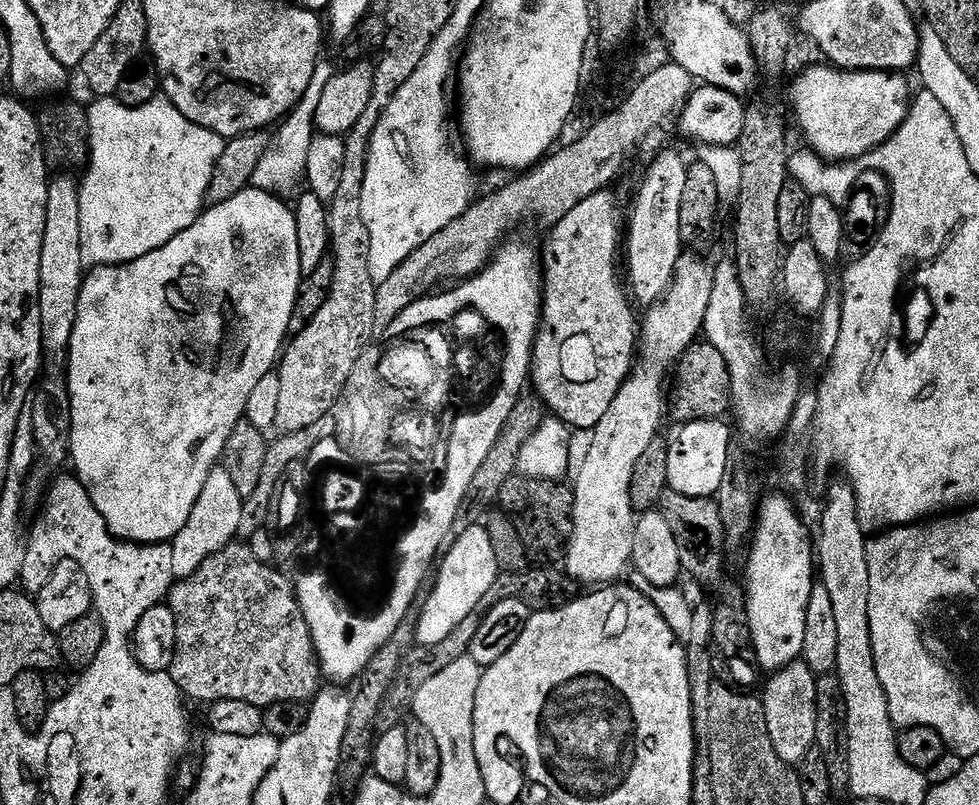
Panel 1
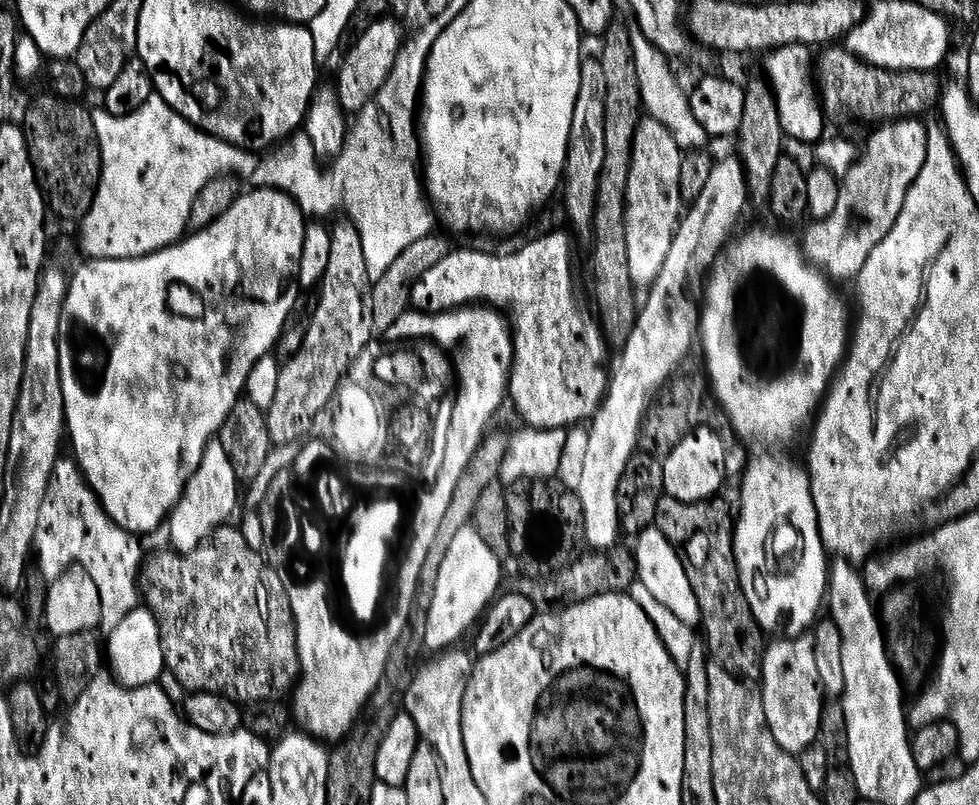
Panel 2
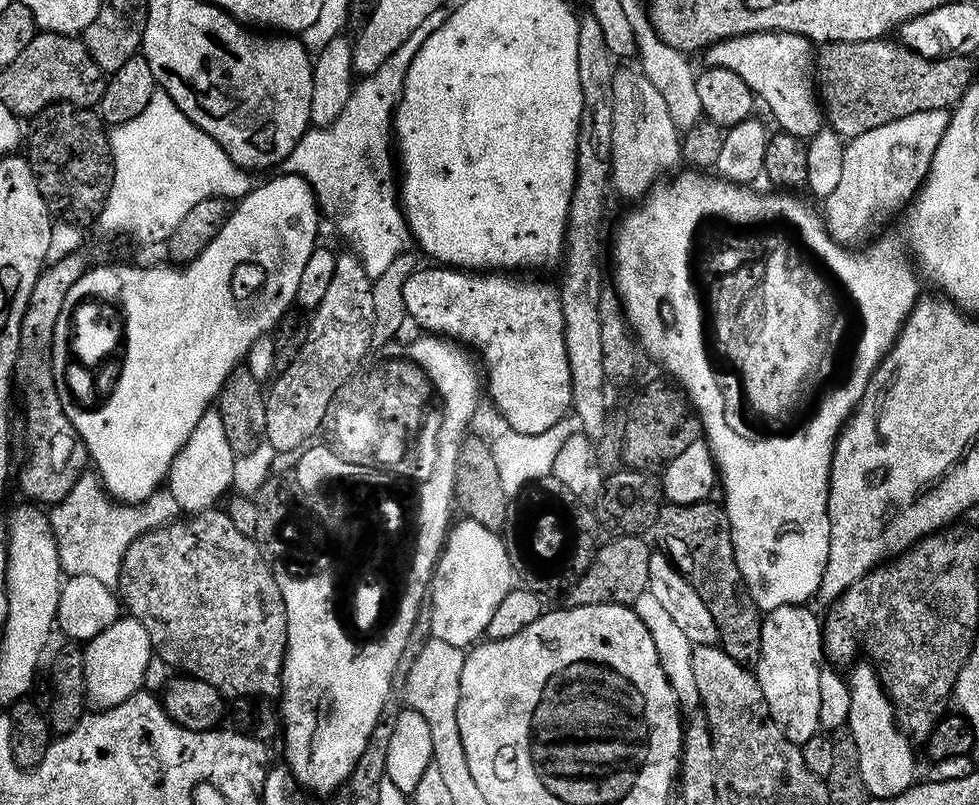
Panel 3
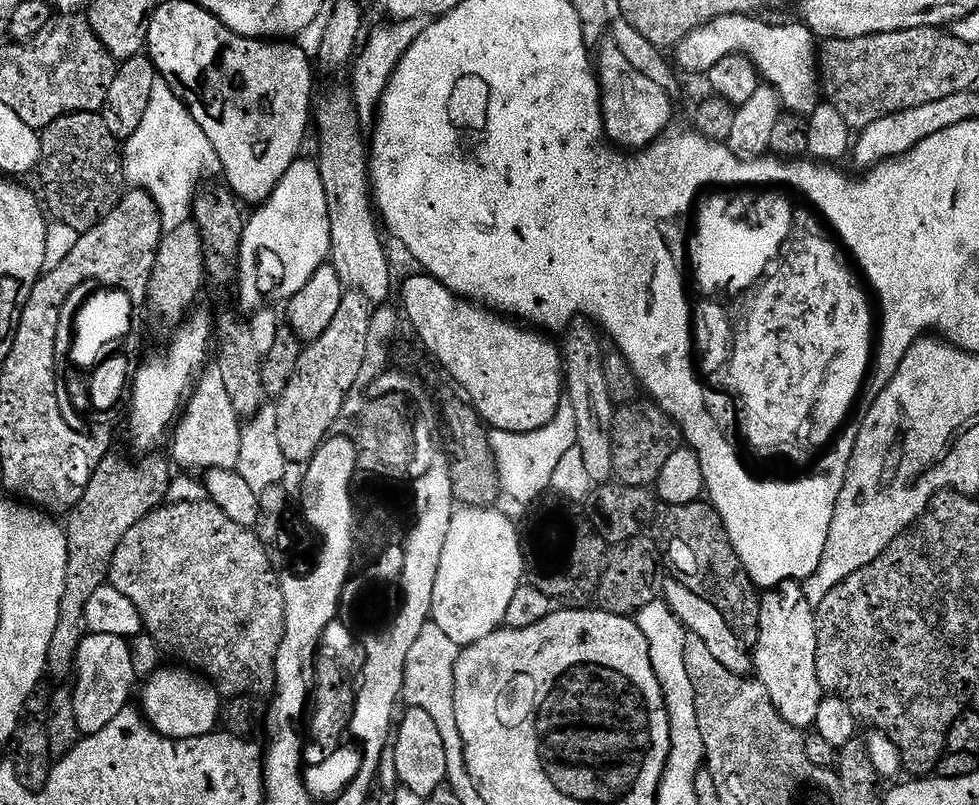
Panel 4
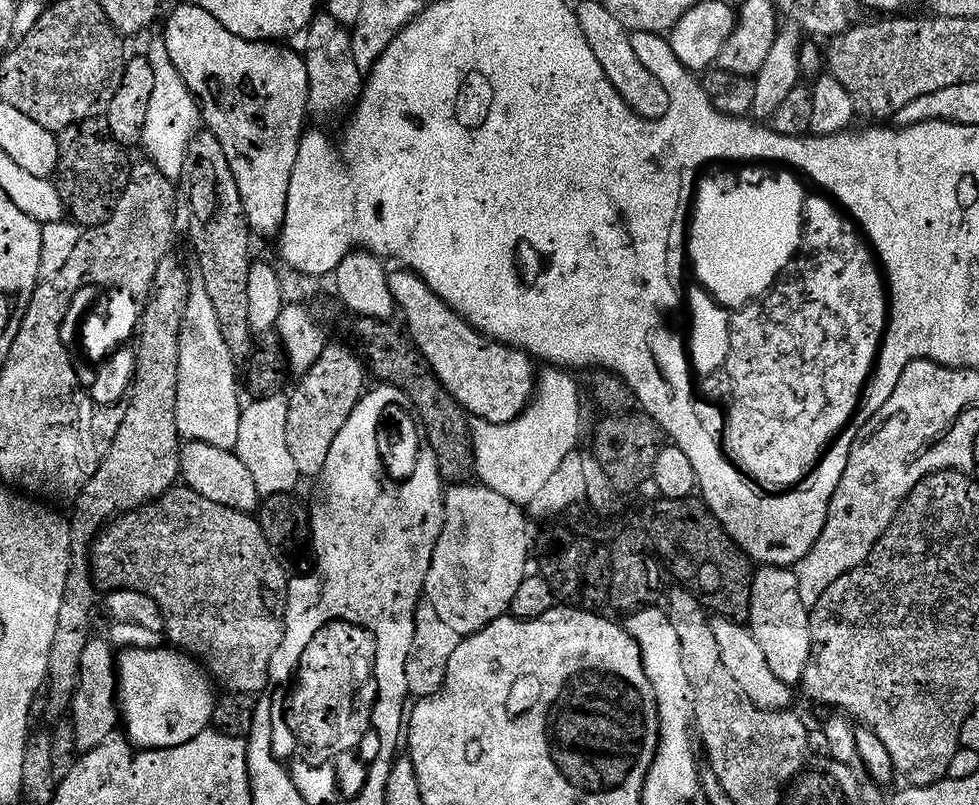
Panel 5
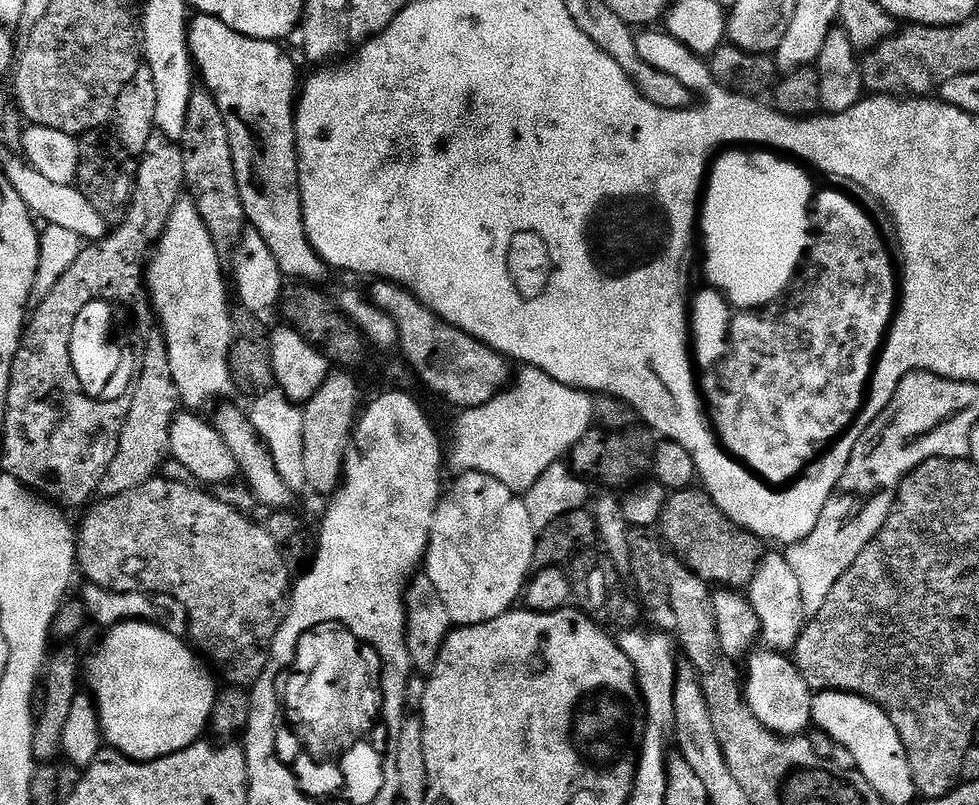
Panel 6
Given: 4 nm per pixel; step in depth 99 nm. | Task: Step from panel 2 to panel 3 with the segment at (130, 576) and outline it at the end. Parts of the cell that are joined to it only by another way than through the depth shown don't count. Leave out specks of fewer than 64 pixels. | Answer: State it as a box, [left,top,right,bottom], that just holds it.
[49,473,181,589]

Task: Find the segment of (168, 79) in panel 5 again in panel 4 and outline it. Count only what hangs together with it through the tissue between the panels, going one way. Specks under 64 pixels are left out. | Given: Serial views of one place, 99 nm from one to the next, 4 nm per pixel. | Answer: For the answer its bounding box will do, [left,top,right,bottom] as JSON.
[122,82,218,229]

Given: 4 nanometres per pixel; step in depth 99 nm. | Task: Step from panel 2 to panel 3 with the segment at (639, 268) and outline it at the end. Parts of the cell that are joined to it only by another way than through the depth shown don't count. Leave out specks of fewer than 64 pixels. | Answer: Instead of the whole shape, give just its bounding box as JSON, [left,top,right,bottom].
[612,71,682,201]

